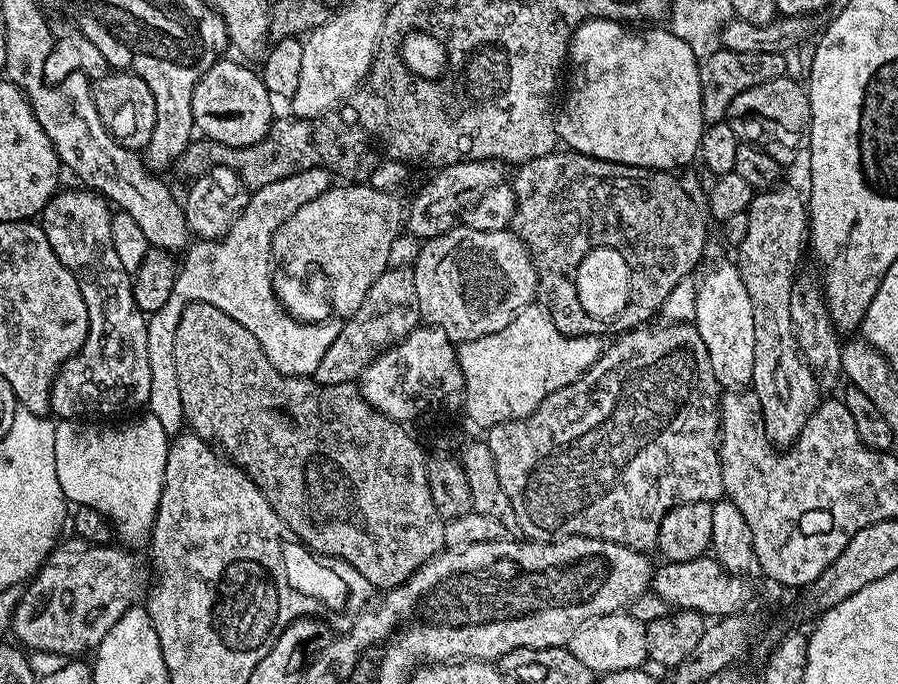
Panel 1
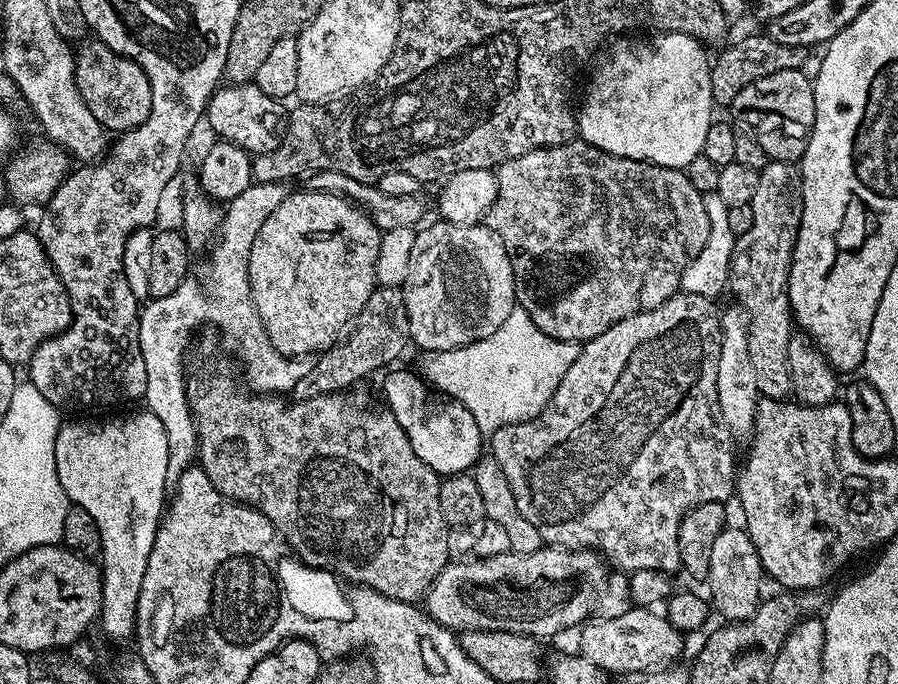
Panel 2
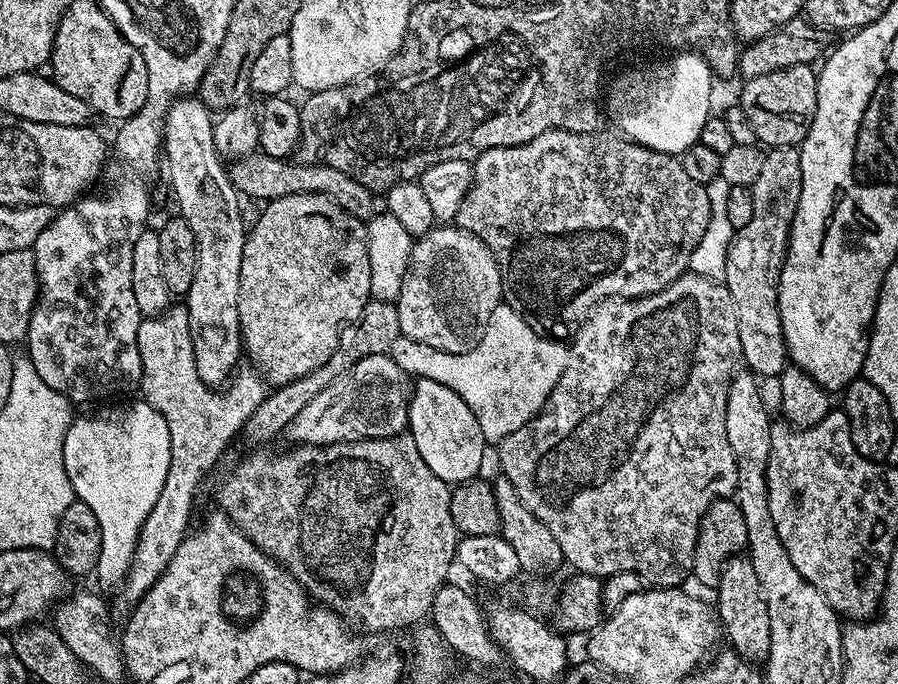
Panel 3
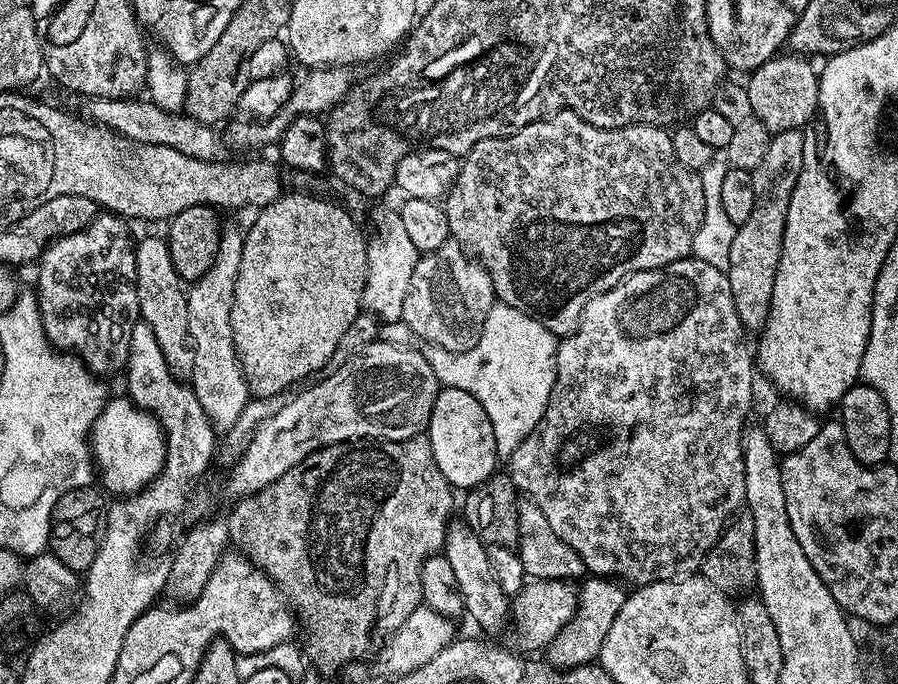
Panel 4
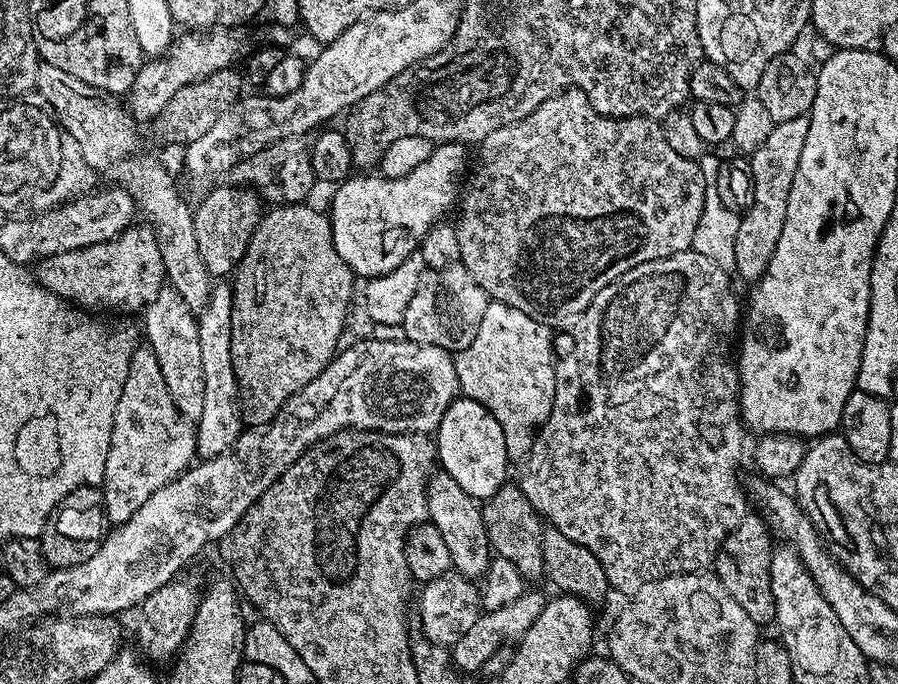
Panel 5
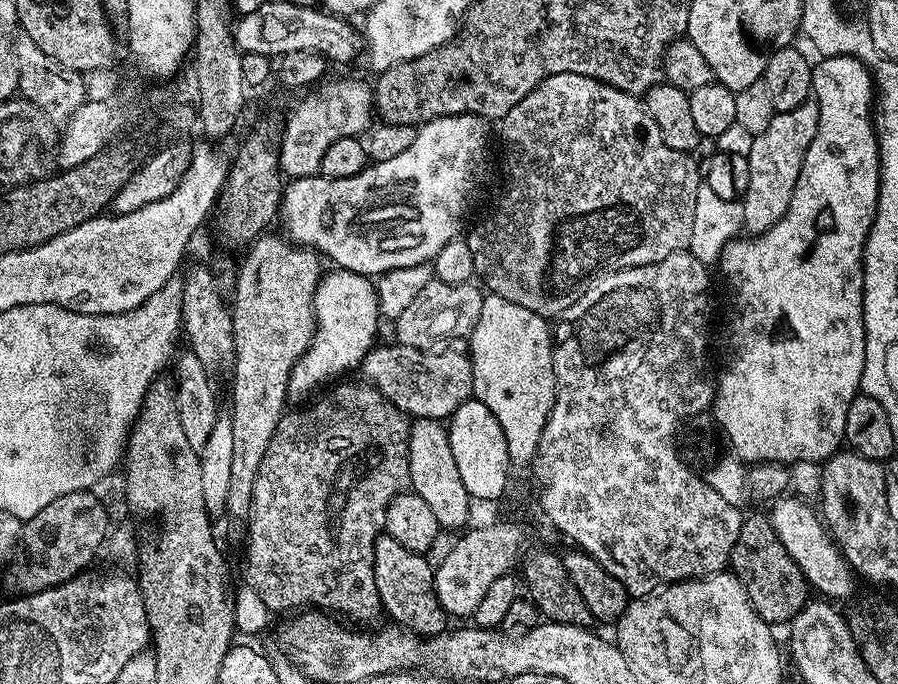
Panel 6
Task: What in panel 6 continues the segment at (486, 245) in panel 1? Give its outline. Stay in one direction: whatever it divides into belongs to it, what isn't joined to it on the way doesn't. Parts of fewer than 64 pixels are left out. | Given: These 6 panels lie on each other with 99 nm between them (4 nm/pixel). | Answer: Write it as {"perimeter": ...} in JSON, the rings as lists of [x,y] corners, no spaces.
{"perimeter":[[[432,279],[426,286],[422,286],[418,298],[414,298],[414,302],[410,302],[410,306],[406,306],[406,310],[402,310],[402,314],[394,322],[396,328],[395,339],[399,343],[405,344],[407,348],[418,348],[421,350],[431,349],[439,340],[460,340],[471,337],[474,326],[478,322],[478,314],[482,314],[482,302],[485,293],[479,287],[475,288],[475,283],[467,284],[451,284],[450,282],[442,282],[441,280]]]}

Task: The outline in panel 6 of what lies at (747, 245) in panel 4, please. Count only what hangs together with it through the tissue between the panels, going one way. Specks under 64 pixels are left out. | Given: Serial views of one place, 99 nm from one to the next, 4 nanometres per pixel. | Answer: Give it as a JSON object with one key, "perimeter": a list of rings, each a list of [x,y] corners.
{"perimeter":[[[810,98],[802,106],[794,106],[794,110],[775,113],[770,126],[751,137],[752,145],[746,148],[750,182],[742,197],[745,233],[768,232],[786,214],[790,198],[794,198],[794,186],[798,186],[798,174],[806,158],[806,150],[810,150],[810,142],[814,142],[817,130],[818,106],[815,99]]]}

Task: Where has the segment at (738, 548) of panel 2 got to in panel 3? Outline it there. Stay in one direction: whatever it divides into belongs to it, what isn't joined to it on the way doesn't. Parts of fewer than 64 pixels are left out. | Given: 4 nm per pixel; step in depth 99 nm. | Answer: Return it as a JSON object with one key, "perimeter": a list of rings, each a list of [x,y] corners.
{"perimeter":[[[743,555],[727,560],[718,586],[714,590],[714,596],[718,623],[723,635],[728,635],[728,640],[732,643],[729,644],[731,651],[737,652],[741,658],[749,662],[767,661],[770,654],[770,610],[766,606],[762,582],[758,582],[758,574],[754,574],[752,561]]]}

